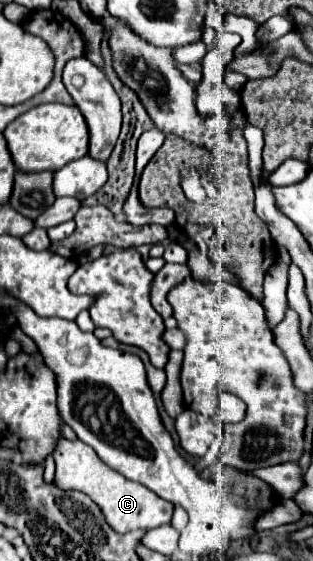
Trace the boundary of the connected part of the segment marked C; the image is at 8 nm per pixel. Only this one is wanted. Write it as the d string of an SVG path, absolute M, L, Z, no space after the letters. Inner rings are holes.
M61 439L57 445L57 451L53 455L57 473L55 473L55 485L61 487L63 491L81 491L97 503L105 515L105 521L113 527L117 533L127 533L133 529L149 531L155 527L161 527L171 521L175 505L157 497L153 491L143 487L141 483L129 481L111 467L107 467L99 455L85 443L81 441L67 441Z

